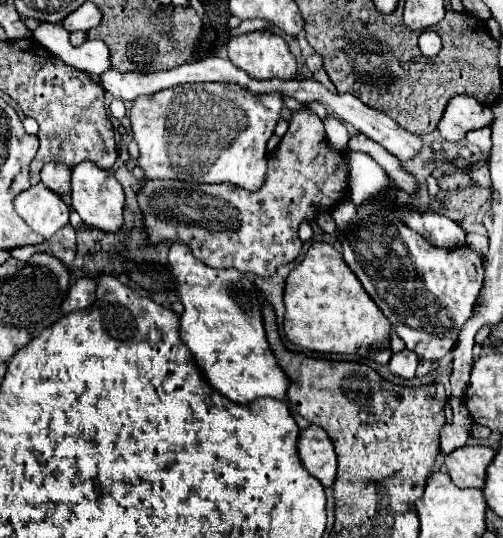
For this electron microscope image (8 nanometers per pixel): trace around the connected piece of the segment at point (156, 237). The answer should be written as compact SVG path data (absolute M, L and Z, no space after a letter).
M309 108L293 112L289 130L267 166L265 184L257 192L245 192L233 184L147 180L137 192L147 246L181 242L211 268L235 266L265 278L275 274L279 266L299 256L299 226L303 222L317 224L319 214L333 212L347 198L349 166L343 152L329 148L323 122Z

